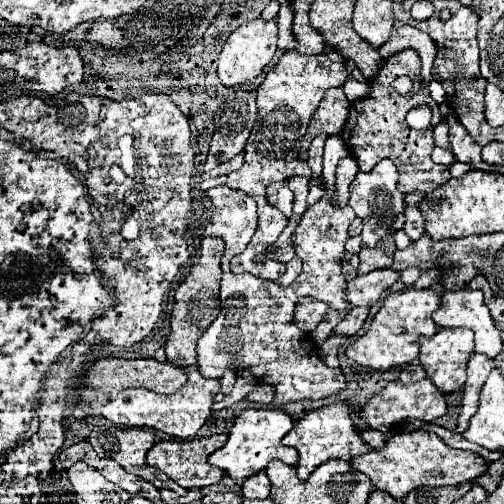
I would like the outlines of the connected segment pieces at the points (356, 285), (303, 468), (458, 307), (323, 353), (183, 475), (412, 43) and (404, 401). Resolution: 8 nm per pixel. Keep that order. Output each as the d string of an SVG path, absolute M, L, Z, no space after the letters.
M378 269L364 277L356 277L346 285L346 301L350 305L372 307L396 281L398 273L392 269Z
M334 403L334 405L308 413L304 419L294 423L292 431L282 439L282 445L294 447L298 451L296 471L298 471L298 479L302 479L302 481L306 481L316 467L320 467L322 463L326 463L330 459L350 461L356 455L366 455L372 451L372 447L362 441L360 433L352 425L350 409L346 403Z
M462 289L444 291L442 305L432 315L434 323L440 327L468 327L474 331L476 353L496 357L502 351L500 331L496 329L488 307L484 305L482 291Z
M330 335L330 339L326 339L322 345L320 345L320 357L322 361L328 365L328 367L340 367L338 363L338 351L342 345L348 343L348 337L342 337L342 335Z
M204 437L204 439L192 439L192 441L176 441L176 439L156 441L152 445L152 449L148 451L146 461L150 467L164 471L172 481L176 481L184 489L202 489L202 487L210 487L210 485L218 483L224 477L222 471L208 465L208 461L206 461L206 457L222 445L224 445L224 437Z
M410 25L394 27L390 39L382 45L382 57L388 59L398 51L414 49L422 59L422 79L428 85L432 81L432 61L436 57L436 43L424 31L418 31Z
M422 379L418 383L404 385L400 381L388 383L384 389L380 389L360 411L360 419L366 427L378 429L382 433L390 433L396 423L402 423L404 419L420 419L426 423L434 423L438 417L446 413L446 399L438 391L438 387L430 379Z

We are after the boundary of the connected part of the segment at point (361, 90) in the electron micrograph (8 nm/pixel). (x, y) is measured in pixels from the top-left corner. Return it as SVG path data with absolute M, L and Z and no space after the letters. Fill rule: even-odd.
M348 77L348 83L344 83L342 89L344 89L346 97L350 99L350 103L354 103L354 101L358 101L358 99L364 99L366 95L370 95L368 83L366 83L366 81L360 83L360 81L356 81L354 77Z

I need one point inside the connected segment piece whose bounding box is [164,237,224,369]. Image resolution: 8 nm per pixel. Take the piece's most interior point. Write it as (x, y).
(196, 306)

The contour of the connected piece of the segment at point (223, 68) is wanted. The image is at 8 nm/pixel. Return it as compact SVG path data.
M262 17L240 25L226 41L220 59L218 59L218 77L222 81L222 85L226 87L238 87L244 83L250 83L252 79L256 79L274 59L276 53L276 41L278 41L278 29L276 29L276 21L268 21L264 23Z

